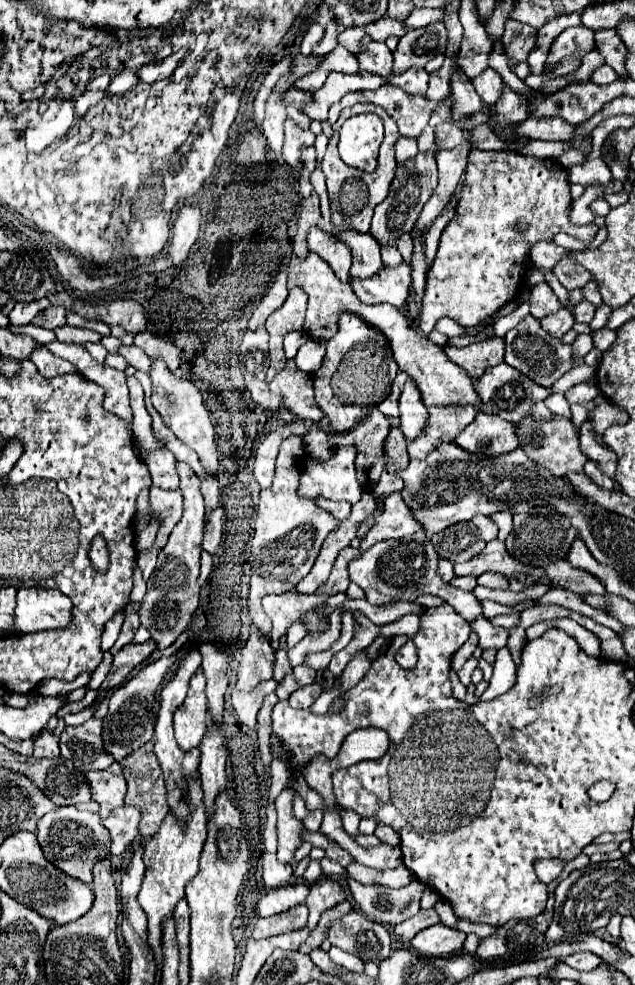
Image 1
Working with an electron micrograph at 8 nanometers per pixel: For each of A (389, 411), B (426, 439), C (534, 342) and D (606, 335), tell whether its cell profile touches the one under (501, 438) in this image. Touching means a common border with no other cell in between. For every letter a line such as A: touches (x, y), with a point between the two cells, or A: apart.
A: apart
B: touches (465, 427)
C: apart
D: apart

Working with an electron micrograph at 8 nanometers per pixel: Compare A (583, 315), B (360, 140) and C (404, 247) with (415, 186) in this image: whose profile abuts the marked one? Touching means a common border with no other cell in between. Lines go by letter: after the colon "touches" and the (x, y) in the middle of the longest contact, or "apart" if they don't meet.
A: apart
B: apart
C: touches (401, 234)

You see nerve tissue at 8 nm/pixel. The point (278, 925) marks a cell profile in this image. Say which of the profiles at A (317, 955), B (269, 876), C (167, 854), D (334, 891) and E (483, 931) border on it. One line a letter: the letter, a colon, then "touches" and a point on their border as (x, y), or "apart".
A: apart
B: apart
C: apart
D: touches (308, 914)
E: apart

